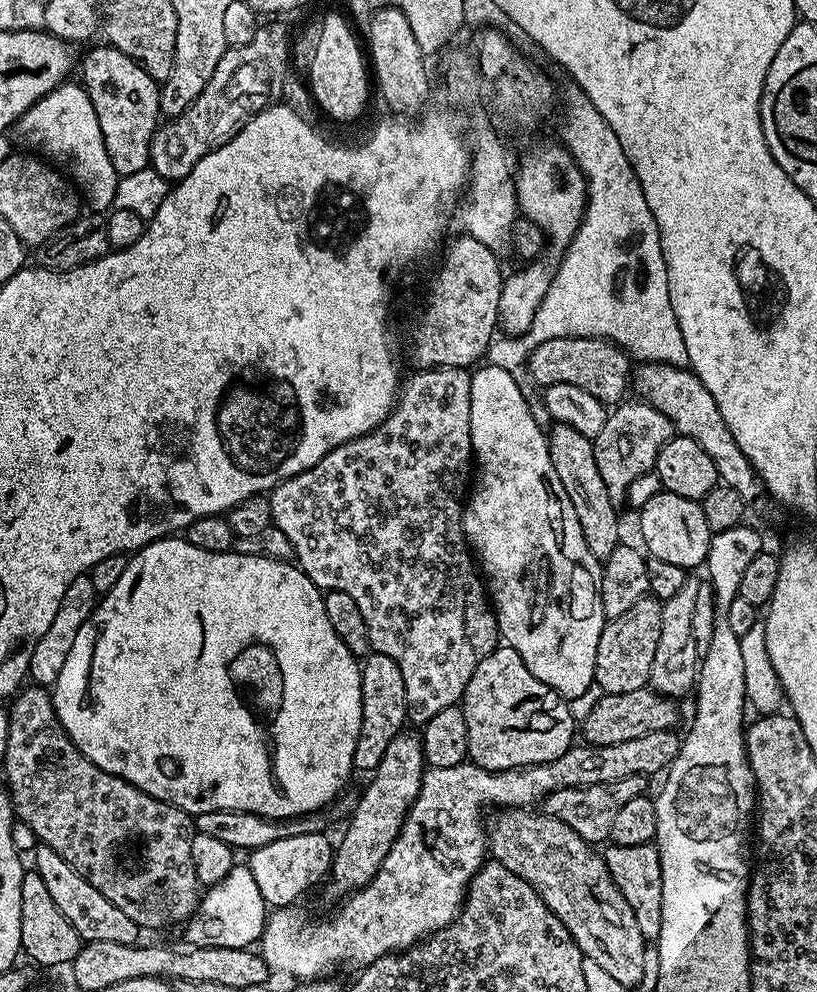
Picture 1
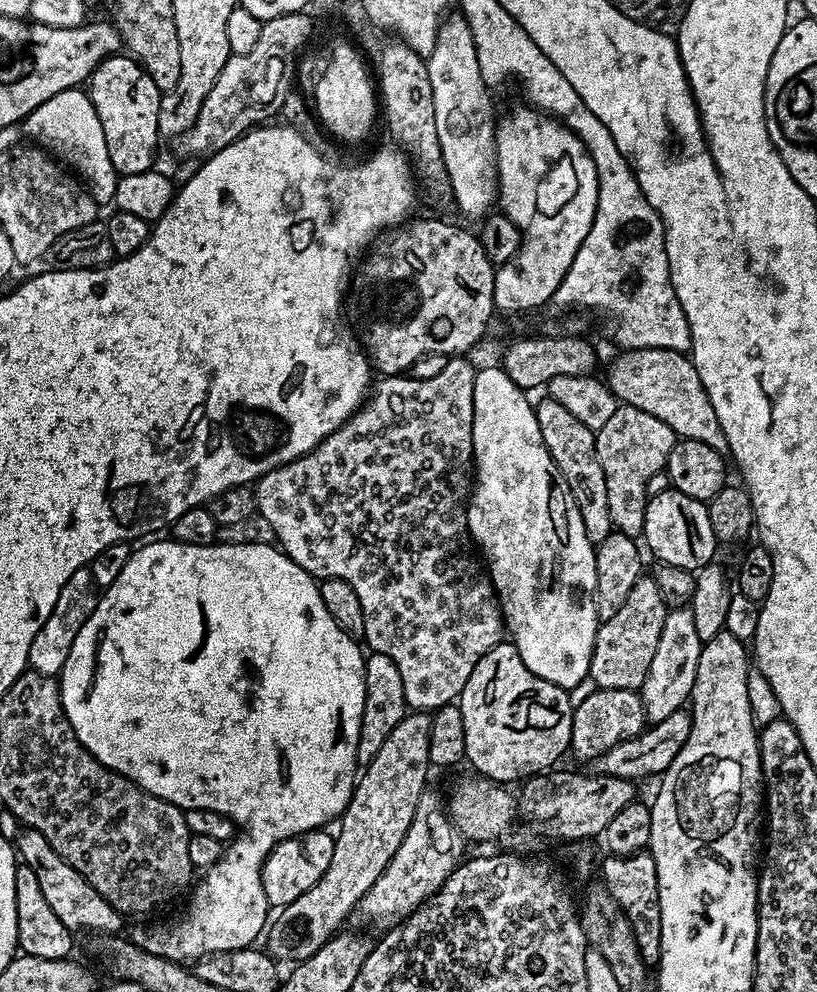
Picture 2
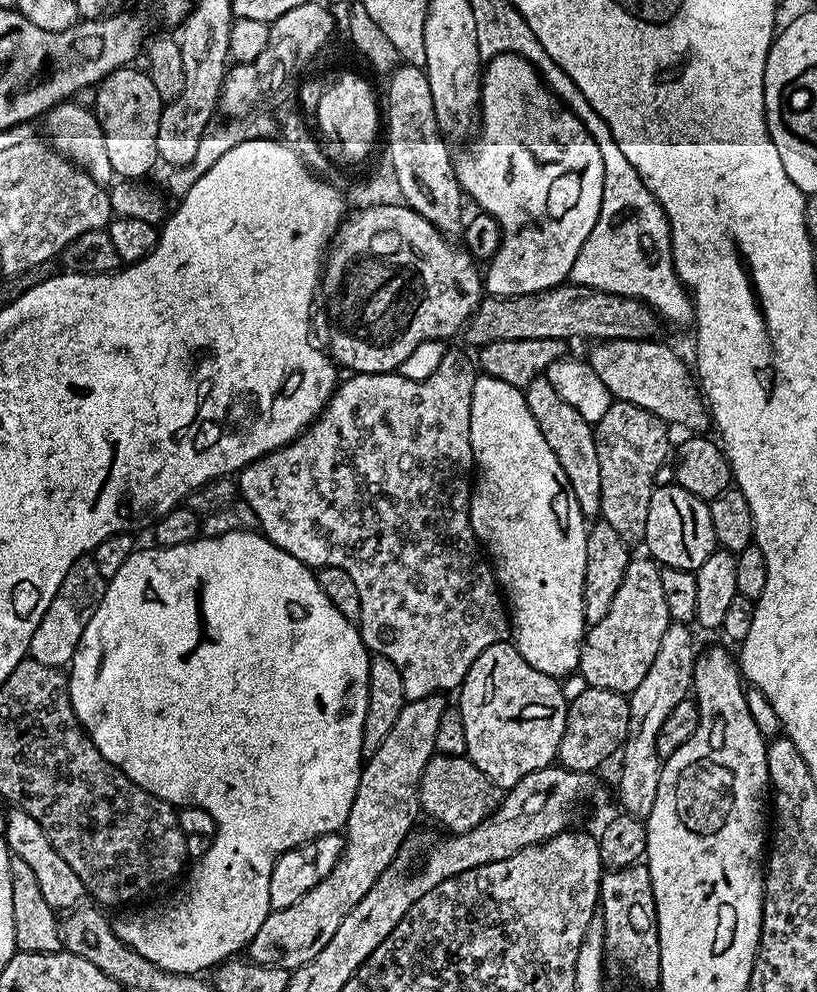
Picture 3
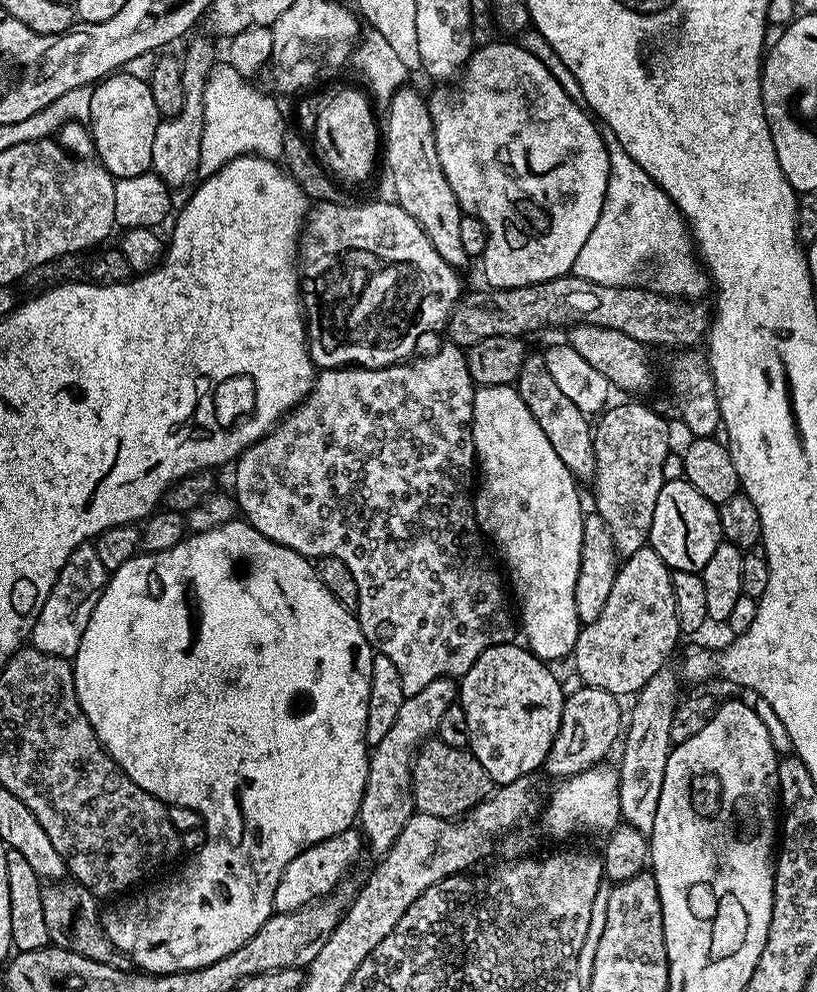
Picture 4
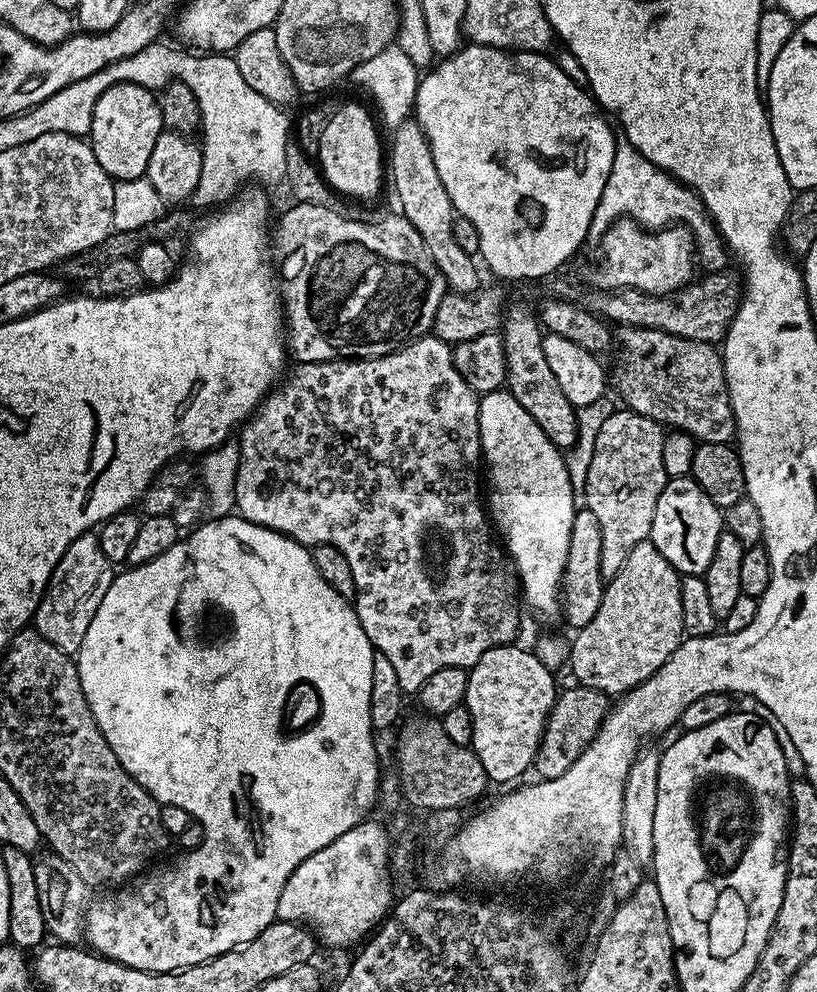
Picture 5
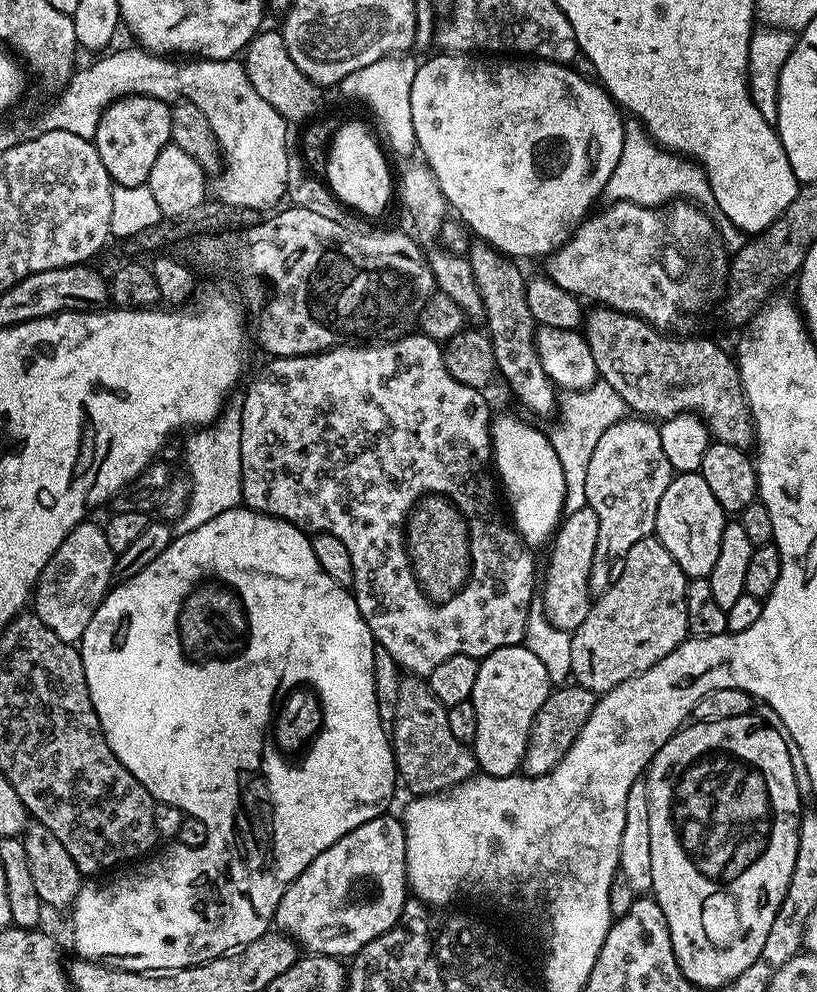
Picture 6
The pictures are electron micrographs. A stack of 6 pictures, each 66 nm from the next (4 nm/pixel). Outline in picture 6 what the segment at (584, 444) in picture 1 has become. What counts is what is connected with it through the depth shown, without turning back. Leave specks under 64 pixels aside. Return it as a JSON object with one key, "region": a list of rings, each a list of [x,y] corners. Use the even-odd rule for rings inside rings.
{"region":[[[481,240],[473,243],[469,260],[475,285],[478,286],[479,296],[483,300],[484,322],[488,324],[486,331],[491,338],[491,345],[494,346],[499,377],[504,378],[519,402],[525,404],[532,413],[538,416],[550,415],[552,410],[554,412],[557,389],[542,369],[541,359],[536,352],[535,330],[538,325],[526,304],[527,285],[524,277],[522,278],[521,272],[509,257]]]}

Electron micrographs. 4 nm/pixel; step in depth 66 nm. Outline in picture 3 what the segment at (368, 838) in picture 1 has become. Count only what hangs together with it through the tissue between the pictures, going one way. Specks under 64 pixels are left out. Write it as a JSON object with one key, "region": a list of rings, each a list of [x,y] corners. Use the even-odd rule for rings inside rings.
{"region":[[[443,695],[427,696],[409,700],[402,714],[394,721],[390,734],[382,741],[382,746],[367,757],[360,770],[358,790],[354,794],[354,806],[350,806],[344,849],[330,874],[318,882],[294,906],[277,908],[265,916],[262,926],[254,934],[246,949],[251,963],[278,966],[295,970],[308,964],[318,954],[322,946],[338,934],[342,918],[370,894],[374,882],[395,860],[400,849],[405,847],[408,835],[416,824],[416,815],[421,815],[420,779],[426,762],[437,755],[434,738],[438,722],[450,706]]]}

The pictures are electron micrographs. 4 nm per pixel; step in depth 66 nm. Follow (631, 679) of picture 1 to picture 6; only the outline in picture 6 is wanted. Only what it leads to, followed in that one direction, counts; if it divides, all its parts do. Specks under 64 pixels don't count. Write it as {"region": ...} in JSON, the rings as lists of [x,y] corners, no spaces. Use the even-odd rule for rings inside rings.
{"region":[[[655,535],[642,538],[634,543],[619,565],[614,579],[604,593],[597,595],[592,608],[586,614],[586,622],[572,633],[570,642],[570,666],[581,688],[603,694],[637,676],[639,672],[650,670],[670,650],[689,639],[688,634],[688,593],[690,578],[680,569],[678,562],[662,546]]]}

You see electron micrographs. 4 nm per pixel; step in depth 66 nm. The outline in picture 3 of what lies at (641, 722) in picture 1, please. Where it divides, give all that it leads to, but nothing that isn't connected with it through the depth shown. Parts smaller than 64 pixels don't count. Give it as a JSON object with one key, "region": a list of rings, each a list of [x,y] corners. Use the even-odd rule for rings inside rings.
{"region":[[[590,687],[582,690],[582,694],[578,694],[568,706],[566,730],[562,730],[562,742],[558,746],[559,767],[595,773],[599,764],[606,763],[621,751],[629,726],[629,697],[625,693]]]}

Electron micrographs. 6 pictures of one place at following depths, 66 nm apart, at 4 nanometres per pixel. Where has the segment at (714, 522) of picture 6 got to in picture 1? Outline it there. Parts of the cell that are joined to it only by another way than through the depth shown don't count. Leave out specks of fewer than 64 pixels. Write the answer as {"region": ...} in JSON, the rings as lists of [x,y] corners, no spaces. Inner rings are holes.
{"region":[[[660,491],[639,509],[640,536],[648,556],[662,558],[662,562],[674,562],[689,570],[703,565],[708,558],[708,547],[714,533],[706,526],[706,514],[702,514],[699,503],[678,494]]]}

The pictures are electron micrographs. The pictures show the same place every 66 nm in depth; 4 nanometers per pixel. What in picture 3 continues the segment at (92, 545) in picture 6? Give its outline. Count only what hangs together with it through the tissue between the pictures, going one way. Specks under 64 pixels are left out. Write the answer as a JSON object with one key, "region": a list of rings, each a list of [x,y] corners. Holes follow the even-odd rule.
{"region":[[[86,555],[70,570],[66,570],[66,578],[62,578],[62,586],[58,586],[58,594],[54,602],[46,610],[38,630],[34,630],[34,638],[28,643],[28,656],[34,662],[42,662],[42,666],[63,669],[71,665],[74,654],[78,650],[78,642],[98,606],[104,597],[106,581],[98,574],[98,566],[94,566],[91,555]]]}

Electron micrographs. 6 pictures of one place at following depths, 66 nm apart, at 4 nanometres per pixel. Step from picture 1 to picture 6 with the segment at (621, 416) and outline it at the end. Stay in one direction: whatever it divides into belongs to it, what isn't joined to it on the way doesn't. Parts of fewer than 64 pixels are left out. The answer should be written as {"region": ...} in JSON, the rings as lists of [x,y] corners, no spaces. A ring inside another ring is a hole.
{"region":[[[626,416],[600,436],[590,457],[585,480],[586,506],[598,515],[598,546],[594,550],[588,592],[600,595],[611,584],[615,564],[621,563],[634,543],[655,533],[658,502],[672,481],[669,453],[663,450],[661,429],[640,416]]]}

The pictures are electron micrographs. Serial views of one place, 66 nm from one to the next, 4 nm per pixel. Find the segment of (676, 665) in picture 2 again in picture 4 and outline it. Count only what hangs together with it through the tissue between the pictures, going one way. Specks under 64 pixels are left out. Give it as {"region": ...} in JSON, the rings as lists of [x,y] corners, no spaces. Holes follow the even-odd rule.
{"region":[[[670,666],[658,670],[646,682],[646,686],[640,688],[640,691],[633,699],[633,706],[630,712],[630,720],[626,722],[626,733],[622,742],[622,754],[620,756],[620,765],[617,765],[616,771],[619,774],[619,812],[621,819],[636,828],[638,832],[650,836],[654,828],[655,815],[658,812],[658,801],[662,794],[662,778],[665,777],[666,762],[669,760],[669,754],[672,749],[672,739],[670,738],[670,723],[673,722],[673,712],[680,700],[678,694],[679,677],[675,676]]]}

